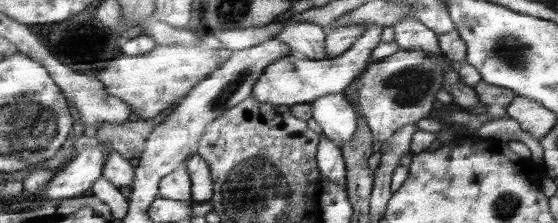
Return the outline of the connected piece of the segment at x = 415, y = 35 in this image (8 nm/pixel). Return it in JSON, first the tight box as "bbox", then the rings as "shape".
{"bbox":[393,16,444,58],"shape":[[[405,16],[397,26],[393,27],[393,41],[399,46],[399,49],[416,49],[426,51],[438,58],[444,57],[437,45],[436,33],[428,28],[424,28],[419,22]]]}

